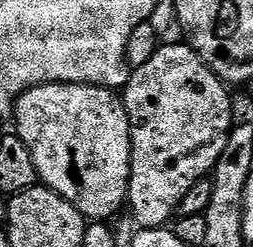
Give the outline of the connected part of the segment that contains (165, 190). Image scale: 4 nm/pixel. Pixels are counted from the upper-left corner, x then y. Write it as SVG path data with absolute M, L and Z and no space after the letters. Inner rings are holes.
M162 44L158 46L155 56L147 60L147 64L136 67L130 73L129 83L123 87L131 136L127 210L133 213L132 221L138 227L147 230L164 227L180 211L181 201L183 196L187 196L187 191L199 184L199 180L212 175L219 156L223 156L223 148L227 148L227 136L233 123L233 98L229 90L230 87L188 44Z

